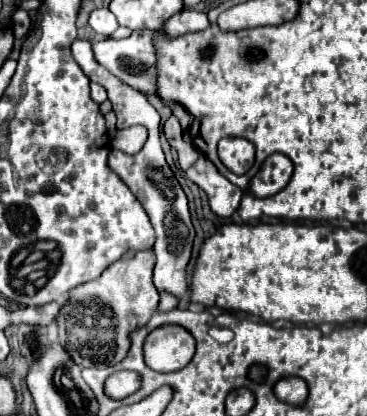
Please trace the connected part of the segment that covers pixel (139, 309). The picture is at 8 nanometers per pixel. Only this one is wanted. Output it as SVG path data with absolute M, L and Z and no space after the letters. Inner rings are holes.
M130 250L112 262L96 280L84 282L68 292L68 300L56 316L58 342L78 366L114 366L126 356L130 350L130 334L146 326L158 308L158 290L152 284L152 270L152 250Z

